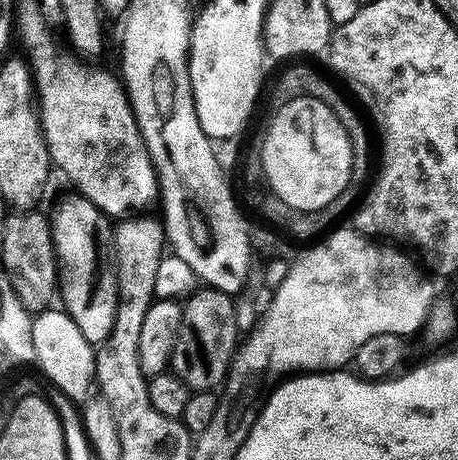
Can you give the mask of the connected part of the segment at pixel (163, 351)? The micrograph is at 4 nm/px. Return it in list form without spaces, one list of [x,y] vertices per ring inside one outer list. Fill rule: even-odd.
[[[159,298],[148,308],[148,316],[144,316],[144,325],[140,328],[140,368],[143,374],[153,376],[146,383],[148,388],[148,400],[152,400],[152,408],[156,412],[164,412],[164,416],[181,419],[184,412],[184,404],[188,404],[191,396],[190,387],[183,384],[182,379],[173,372],[162,374],[171,365],[174,356],[176,336],[180,332],[182,323],[181,301],[172,298]]]

